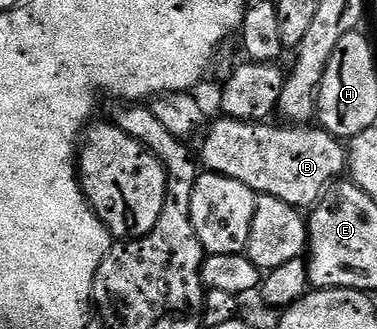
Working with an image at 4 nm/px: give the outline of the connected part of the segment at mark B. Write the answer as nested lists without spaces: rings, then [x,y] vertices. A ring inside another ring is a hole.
[[[219,118],[212,125],[207,125],[206,131],[203,133],[204,141],[200,144],[200,152],[198,148],[198,160],[201,165],[209,172],[217,172],[219,176],[225,176],[226,178],[234,178],[238,182],[242,182],[242,186],[250,186],[250,190],[254,190],[261,196],[273,196],[274,198],[282,198],[282,202],[286,202],[290,206],[301,210],[311,209],[313,206],[320,203],[324,199],[325,192],[337,183],[341,179],[342,174],[345,175],[346,165],[348,162],[348,153],[345,145],[341,143],[337,137],[330,135],[329,132],[325,132],[323,128],[319,126],[283,126],[279,128],[276,122],[253,122],[251,120],[230,120],[227,118]]]

